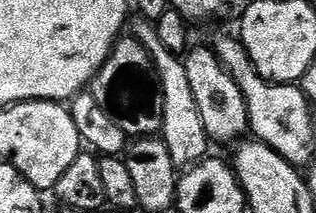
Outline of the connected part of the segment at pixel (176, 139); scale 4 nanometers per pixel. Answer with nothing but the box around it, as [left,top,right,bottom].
[130,18,210,169]

